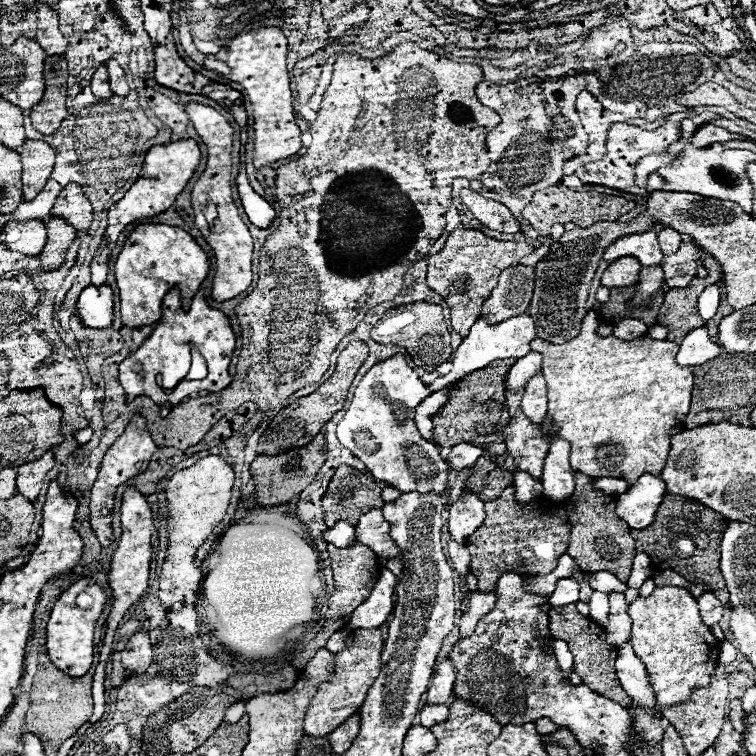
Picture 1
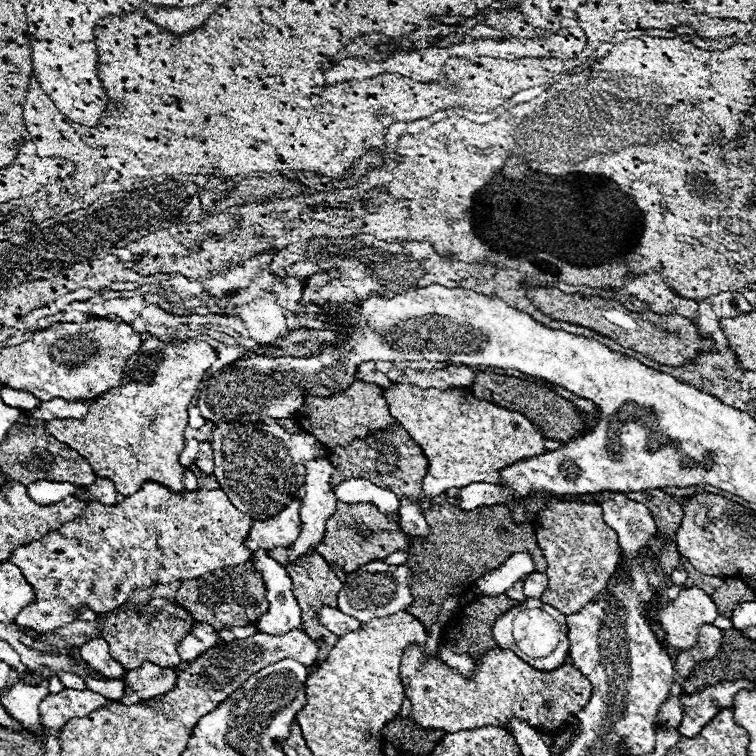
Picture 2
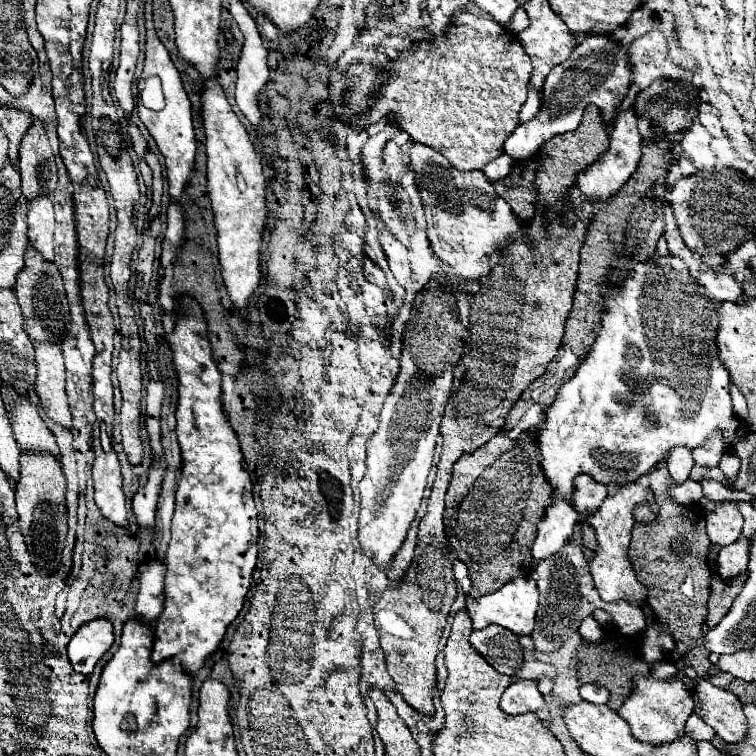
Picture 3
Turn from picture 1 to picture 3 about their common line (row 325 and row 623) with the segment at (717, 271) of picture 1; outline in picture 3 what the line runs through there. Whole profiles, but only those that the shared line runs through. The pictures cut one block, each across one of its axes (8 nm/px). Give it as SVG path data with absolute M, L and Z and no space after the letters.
M664 462L648 474L648 484L654 492L660 516L654 524L636 524L632 528L632 544L628 552L630 560L634 560L632 564L638 580L648 588L648 604L652 606L656 620L664 624L674 638L674 648L664 654L664 662L674 664L678 668L678 674L674 678L682 680L688 692L692 692L696 686L696 680L684 674L684 668L688 666L696 670L698 678L706 678L718 688L728 688L728 684L734 678L726 672L708 674L714 668L714 664L710 662L710 652L706 652L706 646L702 644L702 624L708 616L706 604L710 598L710 580L714 576L706 558L710 540L704 530L704 514L700 514L702 508L700 504L682 508L670 500L668 484L672 484L672 478Z

